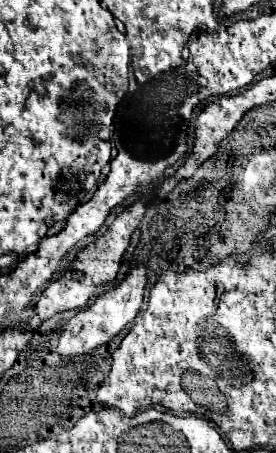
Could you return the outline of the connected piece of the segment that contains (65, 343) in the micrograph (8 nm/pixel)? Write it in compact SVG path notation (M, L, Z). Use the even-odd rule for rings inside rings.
M138 264L128 272L128 276L116 288L106 290L104 294L100 294L96 298L96 302L92 306L80 310L74 318L70 318L70 322L66 324L66 330L62 332L60 342L58 342L58 354L60 356L86 354L86 352L92 352L96 346L106 344L110 338L114 338L126 324L130 324L136 318L136 314L142 306L146 280L148 280L148 268L146 268L146 264Z

